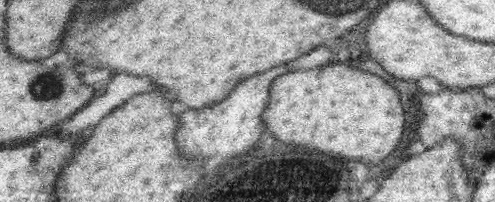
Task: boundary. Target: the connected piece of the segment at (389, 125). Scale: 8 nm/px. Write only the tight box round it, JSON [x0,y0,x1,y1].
[261,62,407,163]

